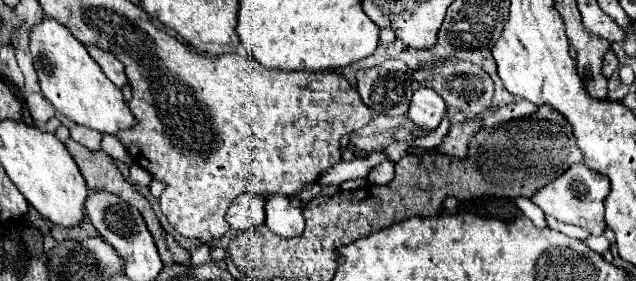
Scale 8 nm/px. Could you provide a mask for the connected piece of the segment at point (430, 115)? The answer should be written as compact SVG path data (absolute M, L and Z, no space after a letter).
M419 88L413 92L413 100L405 116L423 130L435 130L443 114L445 114L445 102L441 100L441 96L437 96L431 88Z

